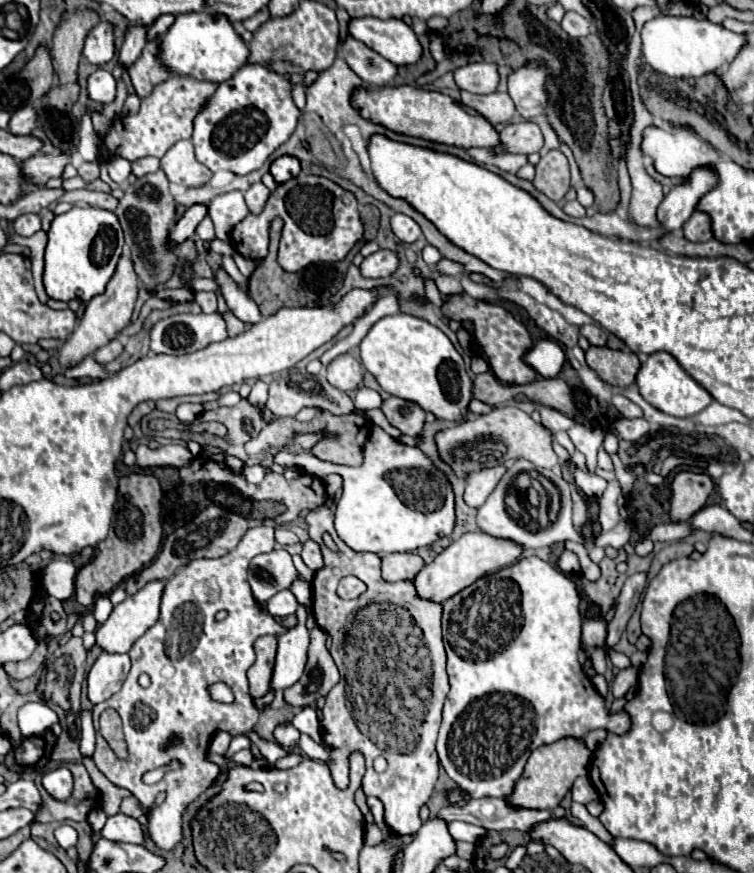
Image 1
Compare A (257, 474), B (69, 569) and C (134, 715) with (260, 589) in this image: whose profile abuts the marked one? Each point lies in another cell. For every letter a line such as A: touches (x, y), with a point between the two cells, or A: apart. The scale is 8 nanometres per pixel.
A: apart
B: apart
C: touches (247, 575)

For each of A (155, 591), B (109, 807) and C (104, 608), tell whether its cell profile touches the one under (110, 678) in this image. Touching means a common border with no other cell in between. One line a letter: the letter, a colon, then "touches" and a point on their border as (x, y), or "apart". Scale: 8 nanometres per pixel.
A: touches (115, 652)
B: apart
C: apart

